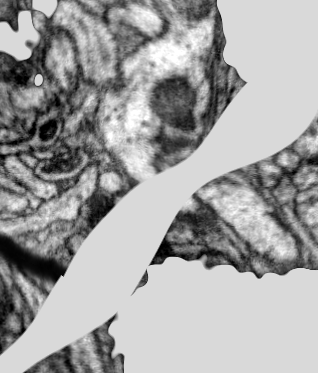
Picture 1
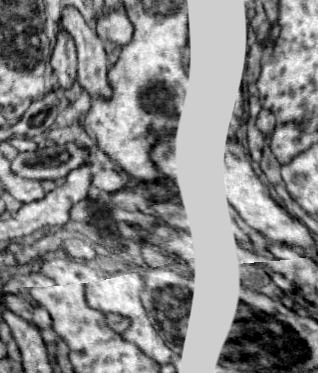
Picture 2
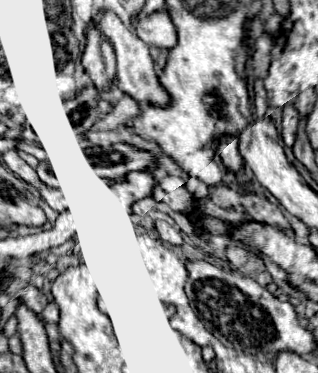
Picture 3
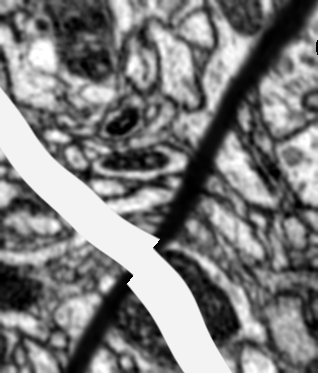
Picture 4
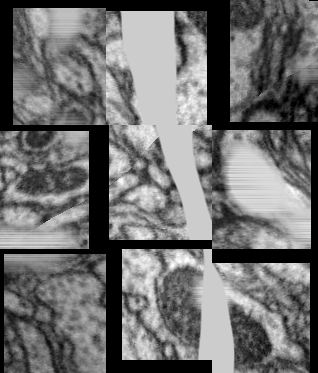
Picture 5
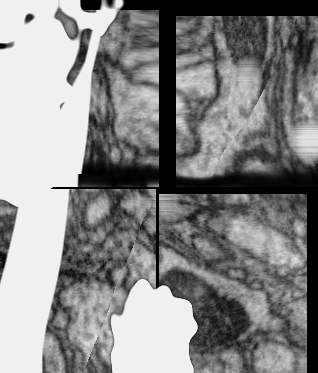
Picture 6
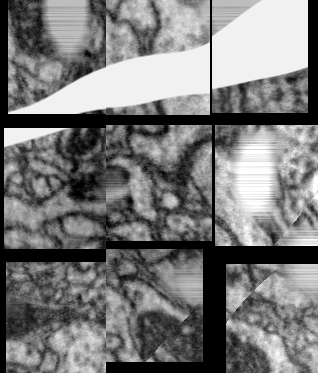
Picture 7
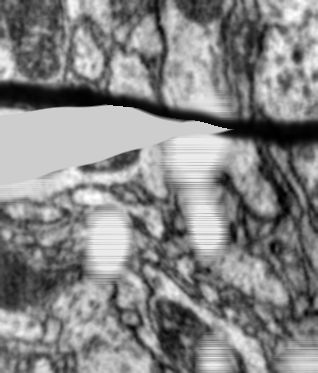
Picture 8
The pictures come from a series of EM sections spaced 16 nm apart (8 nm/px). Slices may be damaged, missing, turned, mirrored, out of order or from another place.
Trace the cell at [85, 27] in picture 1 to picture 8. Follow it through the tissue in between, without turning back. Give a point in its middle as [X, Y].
[131, 88]

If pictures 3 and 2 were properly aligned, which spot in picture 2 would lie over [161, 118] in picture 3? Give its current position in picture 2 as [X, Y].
[103, 112]

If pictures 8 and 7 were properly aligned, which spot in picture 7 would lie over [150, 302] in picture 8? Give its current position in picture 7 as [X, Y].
[131, 320]

